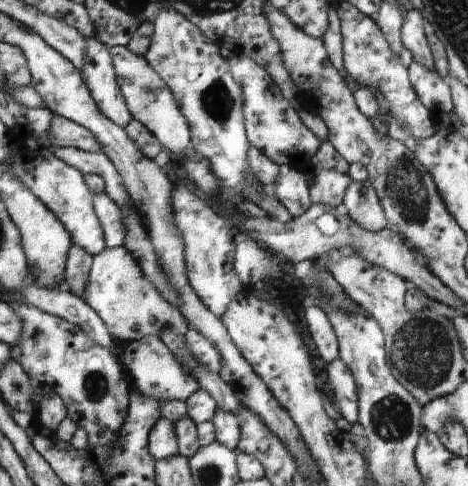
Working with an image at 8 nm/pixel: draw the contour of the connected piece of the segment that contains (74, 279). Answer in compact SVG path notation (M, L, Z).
M71 245L63 284L70 293L75 293L83 300L85 300L85 285L93 258L87 251L80 249L79 245Z

